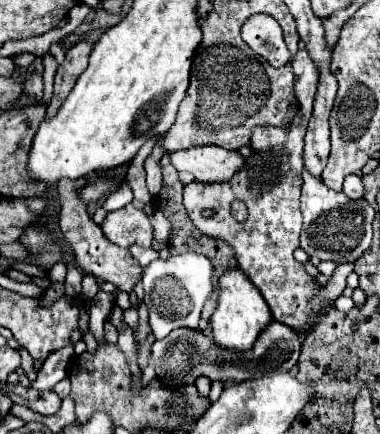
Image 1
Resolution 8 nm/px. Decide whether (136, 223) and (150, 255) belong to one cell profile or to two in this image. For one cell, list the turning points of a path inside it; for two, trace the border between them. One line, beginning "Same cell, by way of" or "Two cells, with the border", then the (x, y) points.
Two cells, with the border (128, 248), (130, 245), (133, 244), (138, 244), (145, 248), (152, 246)

